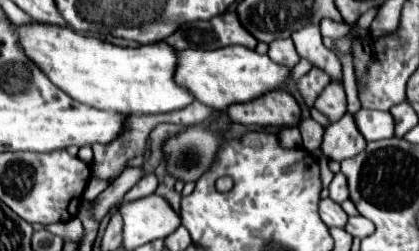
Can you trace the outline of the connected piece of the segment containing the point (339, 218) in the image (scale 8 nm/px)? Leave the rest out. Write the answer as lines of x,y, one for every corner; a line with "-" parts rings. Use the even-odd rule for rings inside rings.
323,199
319,203
319,213
327,227
345,227
347,219
349,219
347,213
341,209
341,205
335,203
333,199

